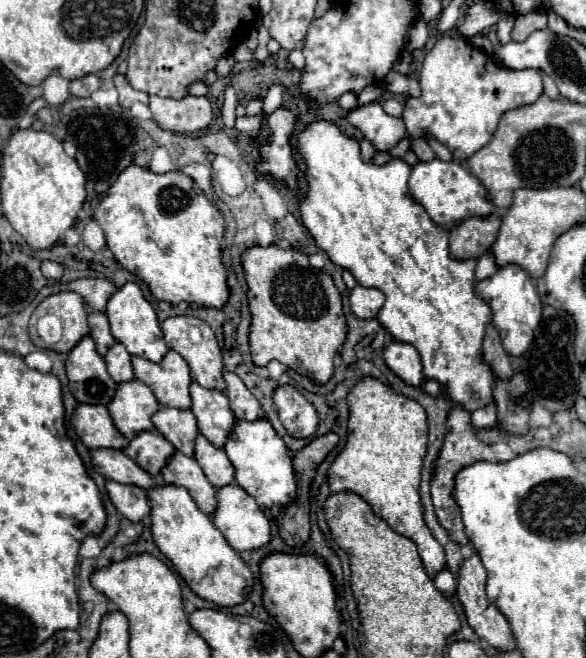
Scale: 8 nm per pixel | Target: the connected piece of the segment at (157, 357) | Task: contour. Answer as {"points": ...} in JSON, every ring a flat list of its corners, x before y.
{"points":[[128,282,124,288,120,288,112,296,112,300,108,300,106,316,110,318,112,336,118,342,122,342,132,356,140,356,140,358,146,358,150,362,160,362,164,358,164,354,168,352,168,346,164,342,164,334,162,334,158,316,156,316,152,304,144,298,144,294,142,294,138,284]]}

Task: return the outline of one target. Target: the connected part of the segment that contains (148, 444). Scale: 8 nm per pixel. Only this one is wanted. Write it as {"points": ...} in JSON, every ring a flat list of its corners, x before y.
{"points":[[154,432,138,434,130,446,124,450,132,460,136,460,148,474,158,476,162,468,170,462,176,448,162,436]]}

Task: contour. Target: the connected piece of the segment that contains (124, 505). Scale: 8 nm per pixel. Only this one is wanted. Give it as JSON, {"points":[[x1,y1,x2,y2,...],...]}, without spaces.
{"points":[[108,480,106,488,108,488,108,494,112,498,112,504,116,506,116,510,124,518,128,518,132,522,140,522,144,516,150,514,146,490,136,488,136,486,128,486,128,484,118,484,112,480]]}

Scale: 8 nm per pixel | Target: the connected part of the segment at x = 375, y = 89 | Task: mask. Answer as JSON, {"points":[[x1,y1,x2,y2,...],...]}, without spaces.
{"points":[[371,84,373,87,366,87,360,94,358,94,358,104,366,105,376,101,376,99,381,99,383,95,382,88,375,84]]}

